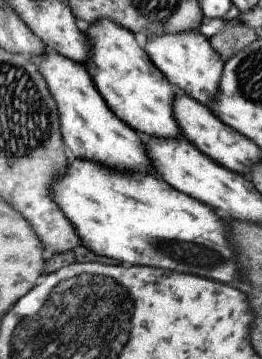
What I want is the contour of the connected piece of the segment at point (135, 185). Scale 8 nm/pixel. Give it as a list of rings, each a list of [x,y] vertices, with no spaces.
[[[74,158],[72,162],[68,162],[64,176],[60,176],[56,184],[52,184],[52,200],[74,226],[80,244],[100,256],[116,258],[128,266],[154,266],[154,268],[162,266],[176,272],[200,274],[204,278],[226,284],[238,278],[234,252],[226,240],[226,226],[220,222],[220,218],[208,206],[174,190],[172,186],[168,186],[164,180],[158,180],[152,173],[146,174],[140,171],[127,173],[111,169],[99,162]]]

